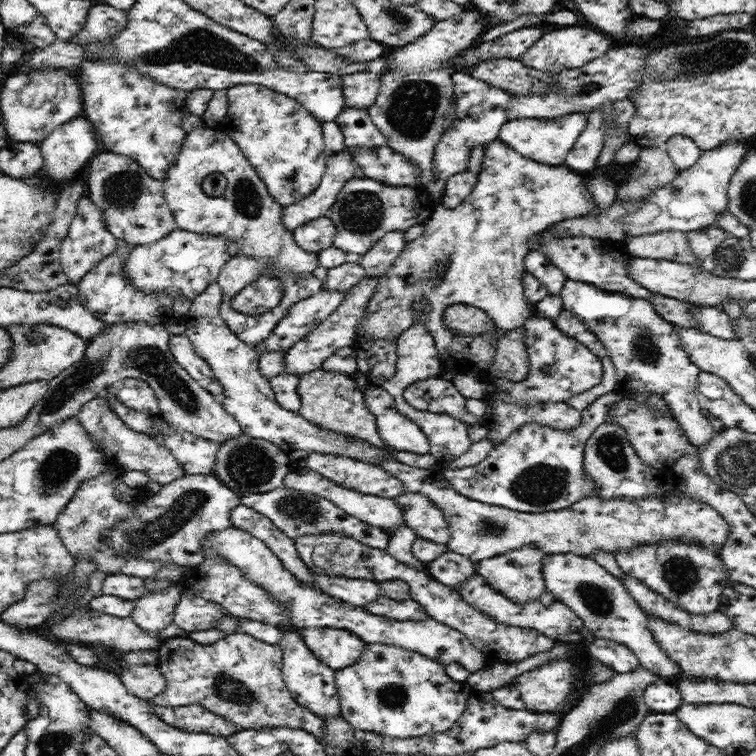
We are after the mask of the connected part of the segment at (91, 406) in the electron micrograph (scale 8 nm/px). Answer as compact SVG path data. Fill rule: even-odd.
M94 397L82 405L77 412L77 417L88 429L91 435L98 435L99 440L107 446L109 455L116 454L116 463L121 471L138 471L149 477L149 482L142 488L147 496L158 494L162 485L170 484L180 478L187 476L184 465L176 459L176 456L164 445L160 444L154 437L140 433L127 427L116 414L109 414L105 408L105 402L101 397Z

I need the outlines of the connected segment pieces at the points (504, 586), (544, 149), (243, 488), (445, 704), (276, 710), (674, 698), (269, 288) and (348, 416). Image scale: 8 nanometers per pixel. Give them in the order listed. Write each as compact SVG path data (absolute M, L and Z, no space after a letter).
M534 542L524 543L522 546L505 550L502 554L492 555L477 562L477 574L480 574L498 592L514 599L526 602L544 592L544 560L549 556L546 549Z
M572 113L552 118L522 118L506 122L500 129L498 140L513 148L518 154L542 164L564 165L580 131L584 128L586 117Z
M240 431L234 438L220 443L212 474L217 475L226 486L240 491L243 495L258 494L284 485L287 474L294 468L288 457L289 454L278 445L264 438L253 438L252 435Z
M365 642L353 663L333 669L340 713L358 729L413 737L453 726L465 710L463 685L450 678L447 665L396 643Z
M236 630L210 645L199 644L188 634L163 639L156 651L156 665L165 687L159 693L151 696L150 701L154 705L202 704L202 706L232 719L234 723L238 724L238 727L242 727L242 730L261 726L286 725L312 731L319 738L323 717L296 701L292 691L288 689L282 674L283 652L280 645L264 642Z
M660 678L654 679L643 688L643 697L651 712L674 713L683 703L678 686Z
M263 277L236 294L233 306L245 314L262 314L280 302L280 295L279 280Z
M323 367L312 372L304 372L298 388L301 400L299 413L317 425L356 435L357 438L364 438L374 446L385 446L378 432L376 415L368 407L364 392L365 388L359 384L355 373L326 370Z

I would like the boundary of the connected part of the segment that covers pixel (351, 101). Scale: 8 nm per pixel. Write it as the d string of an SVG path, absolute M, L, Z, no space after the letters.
M362 72L342 76L342 79L348 109L369 111L375 106L376 98L382 92L382 77Z

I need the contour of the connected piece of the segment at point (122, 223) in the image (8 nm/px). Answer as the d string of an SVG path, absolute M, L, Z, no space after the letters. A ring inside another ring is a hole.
M101 150L88 163L90 197L104 211L108 229L118 240L152 246L179 227L164 197L163 179L150 176L138 161L128 155Z

